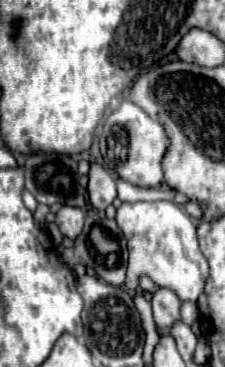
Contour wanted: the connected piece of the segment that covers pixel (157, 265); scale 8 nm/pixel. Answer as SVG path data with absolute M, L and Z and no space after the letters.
M124 202L116 212L116 222L128 240L128 276L124 286L134 290L142 274L150 276L158 286L168 286L182 302L196 302L208 280L208 262L198 246L196 222L174 202Z

